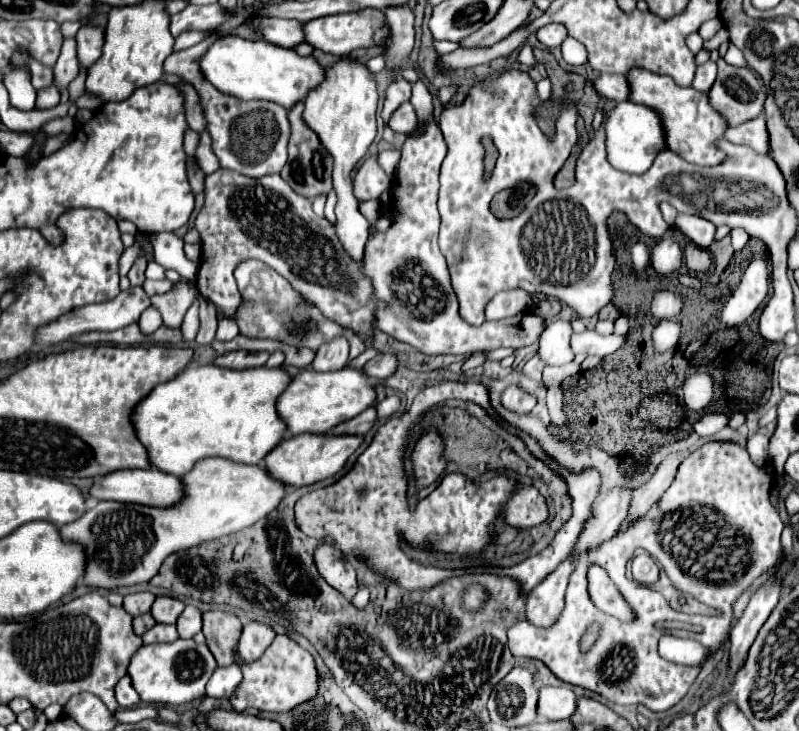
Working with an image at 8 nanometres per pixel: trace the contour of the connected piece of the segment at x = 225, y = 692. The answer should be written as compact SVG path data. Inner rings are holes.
M230 665L230 667L218 667L216 673L212 675L212 681L208 681L208 697L216 697L216 699L230 699L234 695L234 691L240 687L242 683L242 671L238 665Z

